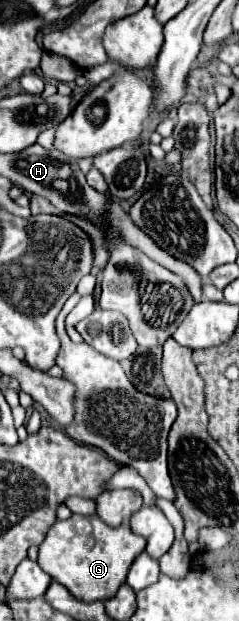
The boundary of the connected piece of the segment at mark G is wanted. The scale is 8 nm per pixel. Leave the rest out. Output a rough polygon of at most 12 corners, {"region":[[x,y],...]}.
{"region":[[57,520],[39,566],[77,600],[115,596],[145,550],[127,522]]}

